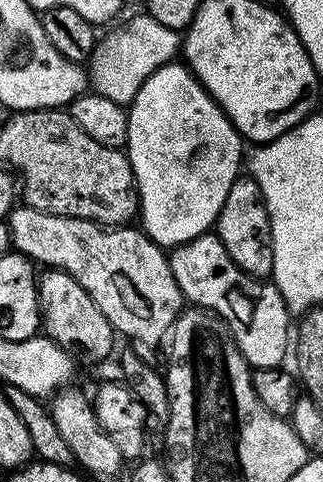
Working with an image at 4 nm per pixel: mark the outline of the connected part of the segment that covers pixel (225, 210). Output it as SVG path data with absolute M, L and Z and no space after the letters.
M237 176L235 183L231 183L231 191L227 191L227 199L223 199L223 207L215 215L215 221L217 237L223 247L227 247L227 255L231 255L234 263L254 279L268 278L273 271L273 236L263 191L259 191L259 183L255 183L253 177Z

